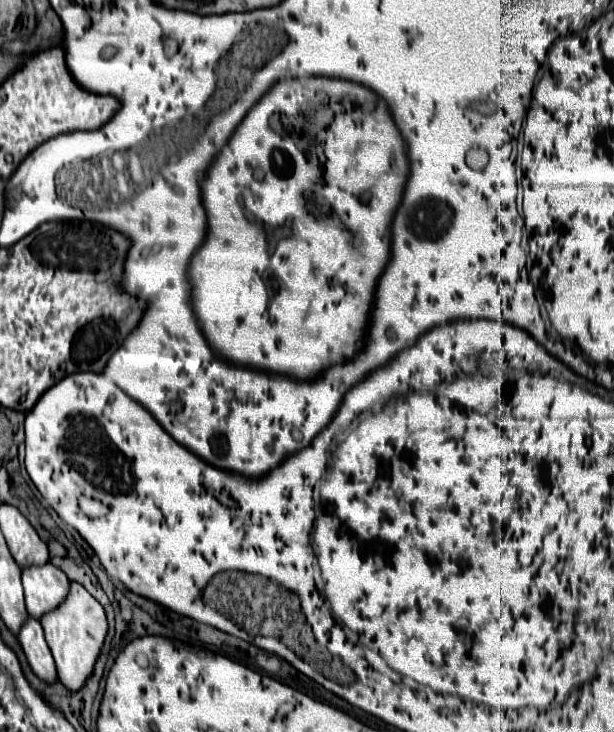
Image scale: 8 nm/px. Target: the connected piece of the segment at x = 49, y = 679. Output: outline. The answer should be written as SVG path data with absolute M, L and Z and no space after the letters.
M30 617L28 623L24 625L24 629L20 631L18 639L20 639L20 645L26 653L26 659L32 667L34 675L38 679L42 679L44 683L54 685L58 681L58 677L56 677L56 667L54 667L52 655L48 653L48 645L44 639L42 625L34 617Z

